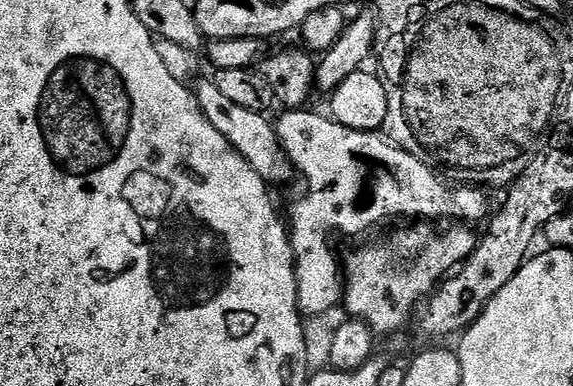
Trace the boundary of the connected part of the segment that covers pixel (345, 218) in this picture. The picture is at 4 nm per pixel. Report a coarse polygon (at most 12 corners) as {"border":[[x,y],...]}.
{"border":[[276,119],[305,195],[287,214],[302,315],[343,298],[328,246],[392,218],[490,213],[388,137]]}

